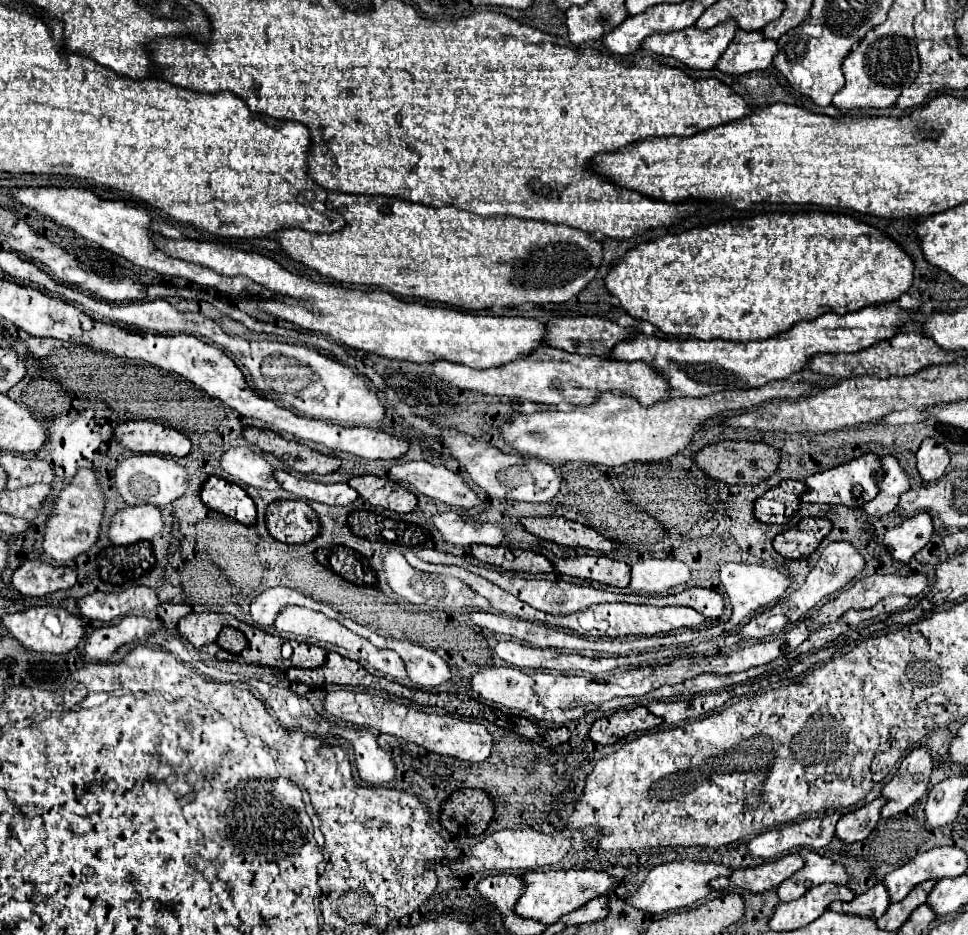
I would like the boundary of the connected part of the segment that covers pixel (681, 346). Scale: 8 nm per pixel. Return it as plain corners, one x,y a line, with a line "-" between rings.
895,303
863,307
859,311
837,315
833,311
805,323
797,323
785,333
769,337
765,341
735,343
723,339
661,339
655,335
645,335
633,331
629,341
619,341
609,353
617,361
643,361
661,369
669,377
669,385
683,393
685,397
703,397
725,389
749,389
761,387
775,379
787,379
789,375
807,367
807,361
817,353
853,353
871,347
879,339
889,339
895,335
897,327
915,319
917,311
901,311

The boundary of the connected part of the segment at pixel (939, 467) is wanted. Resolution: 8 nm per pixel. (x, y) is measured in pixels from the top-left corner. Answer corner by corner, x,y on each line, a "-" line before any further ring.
925,439
917,451
917,471
923,481
939,479
949,465
949,453
933,439

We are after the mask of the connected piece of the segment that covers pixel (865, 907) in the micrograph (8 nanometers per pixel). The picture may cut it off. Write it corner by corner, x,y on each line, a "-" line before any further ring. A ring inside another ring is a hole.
879,883
849,903
841,903
841,901
831,903
829,911
845,913
845,915
857,915
857,917
865,917
865,919
879,919
887,911
889,903
891,903
889,895
885,893
885,887

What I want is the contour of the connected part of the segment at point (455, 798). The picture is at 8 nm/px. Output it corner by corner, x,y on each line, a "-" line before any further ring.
459,789
441,805
439,823
451,835
481,835
493,817
493,799
487,791

